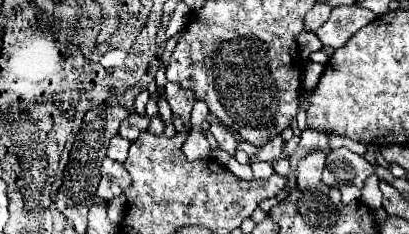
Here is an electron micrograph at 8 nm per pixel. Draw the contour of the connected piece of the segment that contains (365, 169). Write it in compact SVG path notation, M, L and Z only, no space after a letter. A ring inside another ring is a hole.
M342 147L327 154L322 180L341 192L341 202L355 202L361 194L365 180L375 168L359 154Z

